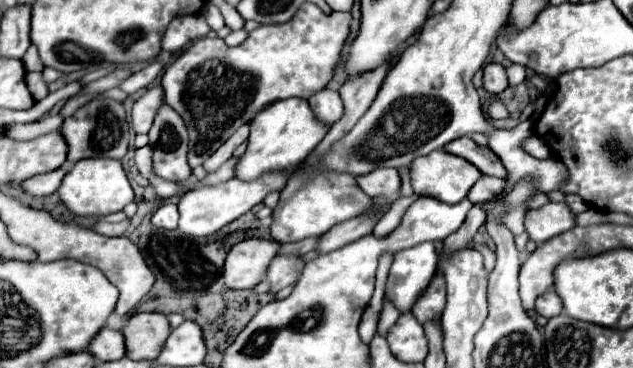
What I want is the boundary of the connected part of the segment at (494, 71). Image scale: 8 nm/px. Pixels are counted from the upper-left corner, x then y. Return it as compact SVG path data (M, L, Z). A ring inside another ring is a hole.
M488 63L484 67L484 89L490 91L492 95L502 93L508 87L508 75L506 67L500 63Z

